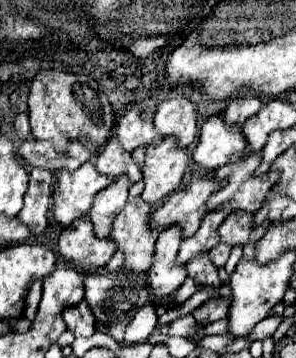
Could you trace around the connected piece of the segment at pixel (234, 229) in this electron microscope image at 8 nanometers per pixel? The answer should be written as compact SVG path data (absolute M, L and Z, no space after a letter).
M233 213L219 227L219 239L231 247L247 245L255 239L257 229L253 227L253 215L249 213Z

